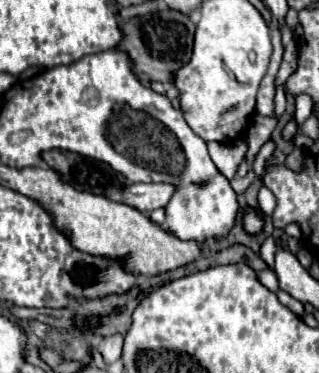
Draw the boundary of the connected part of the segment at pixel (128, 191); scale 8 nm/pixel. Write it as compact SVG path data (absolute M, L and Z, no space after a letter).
M130 183L122 189L122 203L140 209L142 213L166 207L174 187L168 183Z

